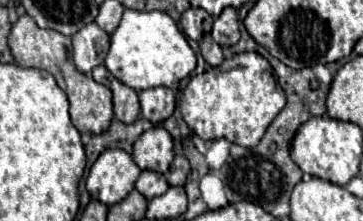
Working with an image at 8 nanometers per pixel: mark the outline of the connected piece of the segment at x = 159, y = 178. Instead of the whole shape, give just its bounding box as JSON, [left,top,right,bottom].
[135,169,169,199]

